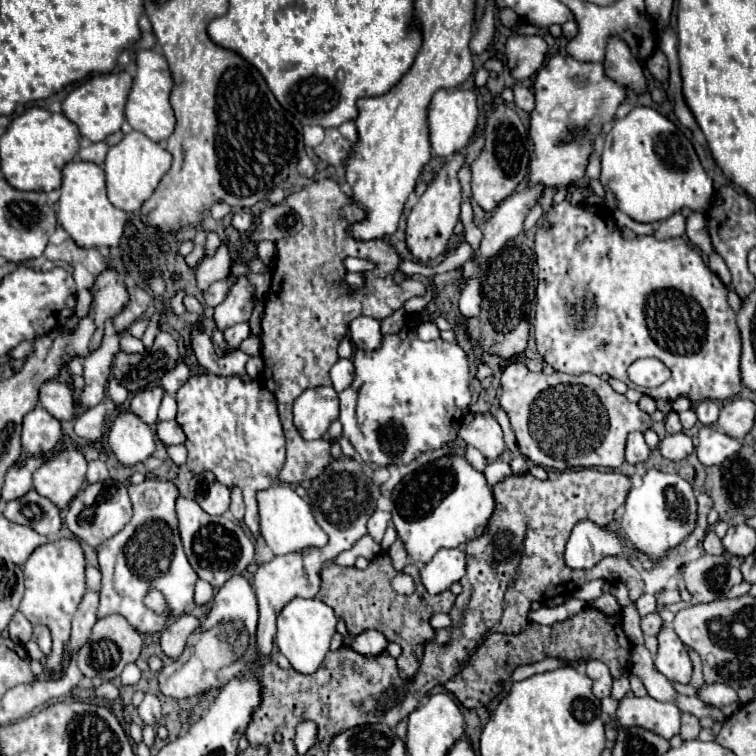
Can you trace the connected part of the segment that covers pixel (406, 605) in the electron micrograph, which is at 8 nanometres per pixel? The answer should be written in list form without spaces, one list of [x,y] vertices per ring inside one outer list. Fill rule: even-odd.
[[[386,552],[378,554],[364,570],[326,564],[322,568],[322,588],[318,592],[318,598],[322,602],[326,602],[336,612],[336,616],[344,618],[350,634],[358,634],[364,628],[378,628],[386,634],[388,640],[398,642],[402,646],[402,656],[398,660],[400,676],[412,678],[420,664],[422,644],[434,636],[434,630],[428,624],[428,616],[432,612],[450,612],[456,596],[450,590],[444,590],[434,596],[428,594],[428,590],[420,582],[418,568],[412,564],[404,566],[404,574],[410,574],[414,578],[416,590],[410,596],[396,594],[390,584],[396,574],[398,574],[398,570],[392,566],[392,560]],[[352,626],[354,626],[354,630],[352,630]]]

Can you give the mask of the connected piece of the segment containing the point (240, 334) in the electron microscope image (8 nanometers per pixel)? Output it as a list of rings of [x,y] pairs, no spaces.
[[[242,322],[242,324],[234,324],[232,328],[228,328],[228,332],[224,332],[224,340],[234,350],[248,338],[248,334],[250,334],[248,322]]]

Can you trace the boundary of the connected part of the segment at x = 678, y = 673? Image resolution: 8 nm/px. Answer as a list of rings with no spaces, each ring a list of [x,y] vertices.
[[[666,624],[658,634],[658,654],[654,664],[670,682],[688,684],[692,678],[692,660],[676,632]]]

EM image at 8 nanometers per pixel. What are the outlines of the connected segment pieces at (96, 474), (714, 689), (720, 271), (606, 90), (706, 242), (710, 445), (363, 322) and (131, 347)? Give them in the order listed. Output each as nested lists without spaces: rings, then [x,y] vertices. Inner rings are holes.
[[[94,460],[94,462],[88,462],[88,474],[86,474],[86,480],[88,484],[94,484],[94,482],[102,482],[108,478],[108,468],[102,460]]]
[[[710,684],[710,686],[702,686],[700,692],[698,692],[698,698],[708,702],[708,704],[714,704],[714,706],[728,706],[728,704],[734,704],[734,702],[740,702],[738,698],[738,692],[726,684]]]
[[[716,252],[708,258],[708,266],[712,268],[712,272],[716,272],[716,274],[720,276],[720,280],[722,280],[724,284],[728,284],[728,282],[730,282],[730,272],[728,272],[728,266],[724,264],[724,260],[722,260]]]
[[[556,54],[538,70],[534,78],[534,90],[536,108],[530,114],[530,140],[534,144],[534,154],[530,160],[528,186],[544,184],[544,188],[566,188],[568,184],[576,184],[580,178],[584,178],[586,164],[596,150],[596,140],[602,136],[602,126],[614,120],[616,108],[626,98],[626,88],[622,84],[616,84],[614,80],[608,80],[608,76],[604,76],[602,64],[578,62],[572,56]],[[574,76],[586,78],[588,86],[578,86],[574,82]]]
[[[702,212],[688,214],[686,234],[688,234],[690,242],[694,246],[698,246],[702,252],[706,252],[706,254],[712,254],[714,252],[712,242],[710,242],[710,236],[708,236],[708,228],[706,228],[706,216]]]
[[[702,426],[698,434],[698,460],[706,466],[722,464],[728,456],[740,450],[742,442],[720,432],[716,426]]]
[[[360,316],[350,322],[350,340],[356,348],[362,350],[376,350],[382,342],[380,336],[380,322],[370,316]]]
[[[122,336],[120,346],[122,346],[124,352],[144,352],[144,350],[146,350],[144,344],[142,344],[142,340],[132,338],[132,336]]]

